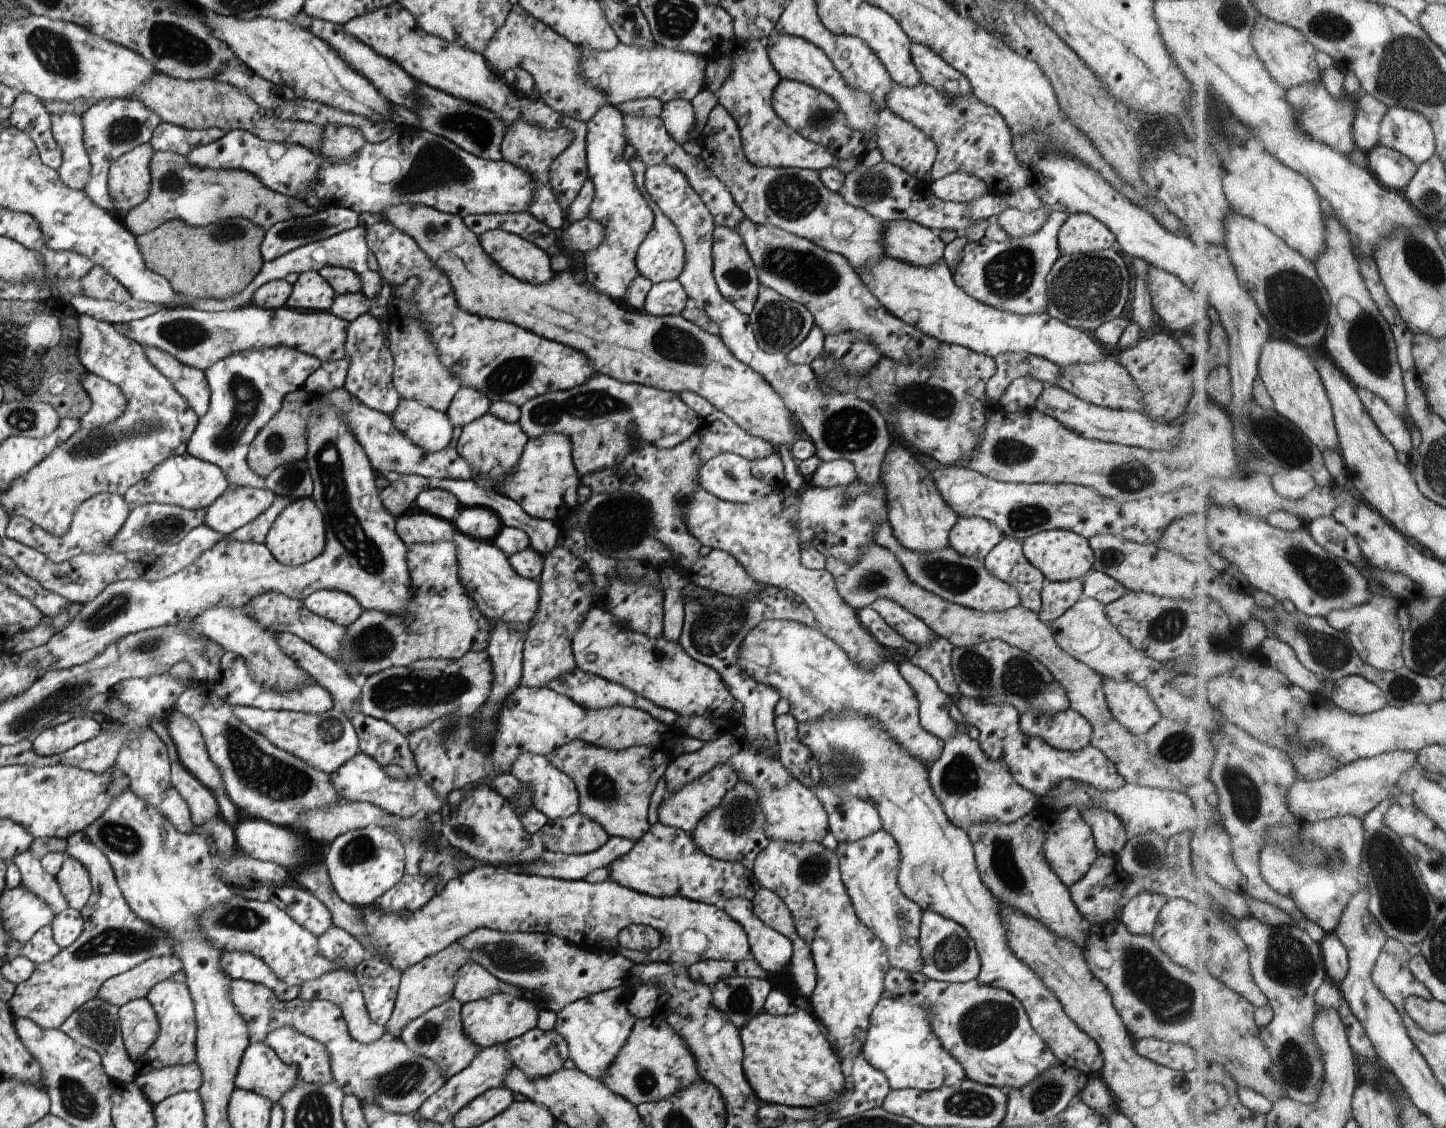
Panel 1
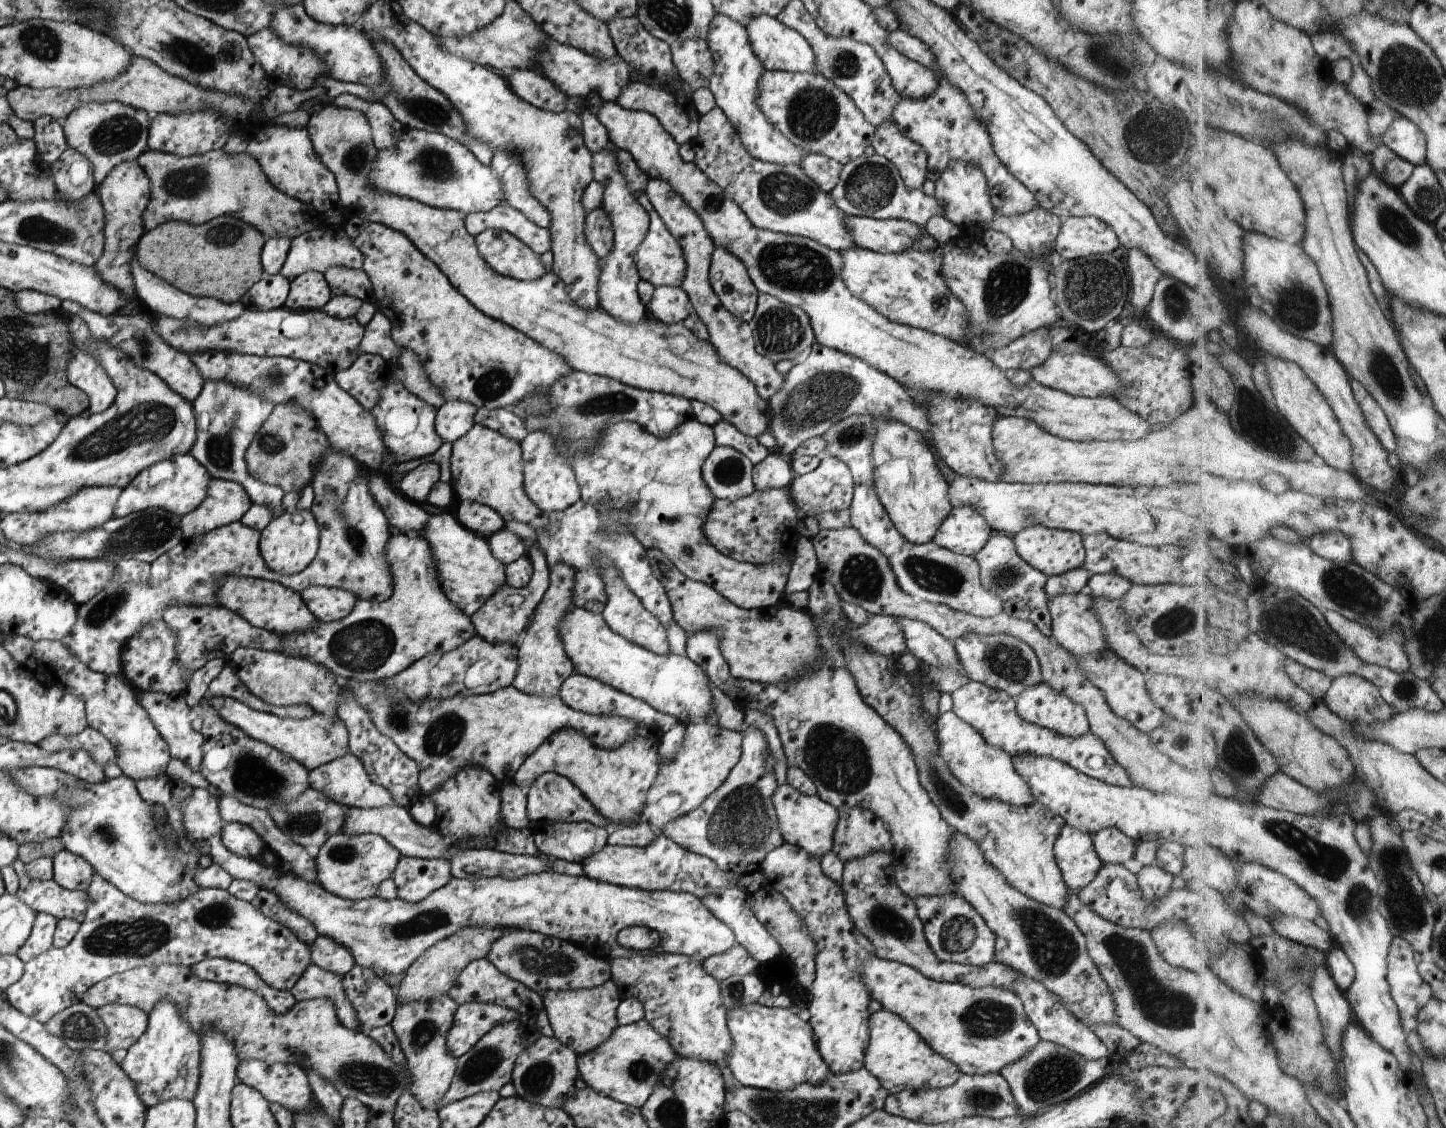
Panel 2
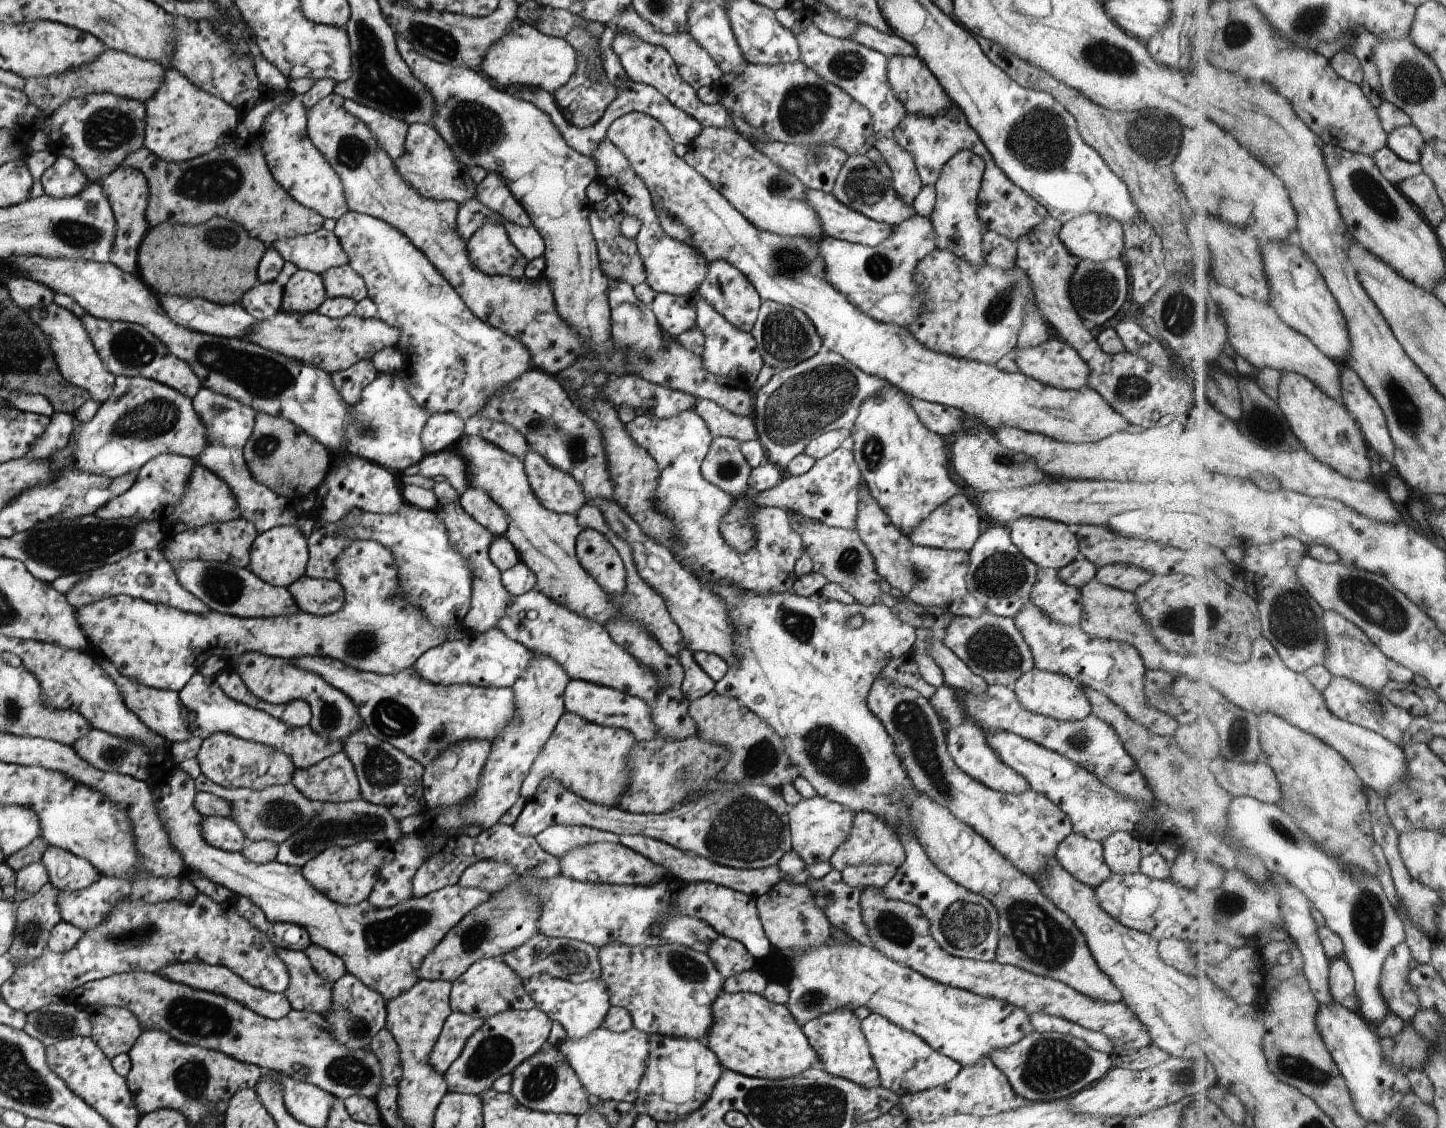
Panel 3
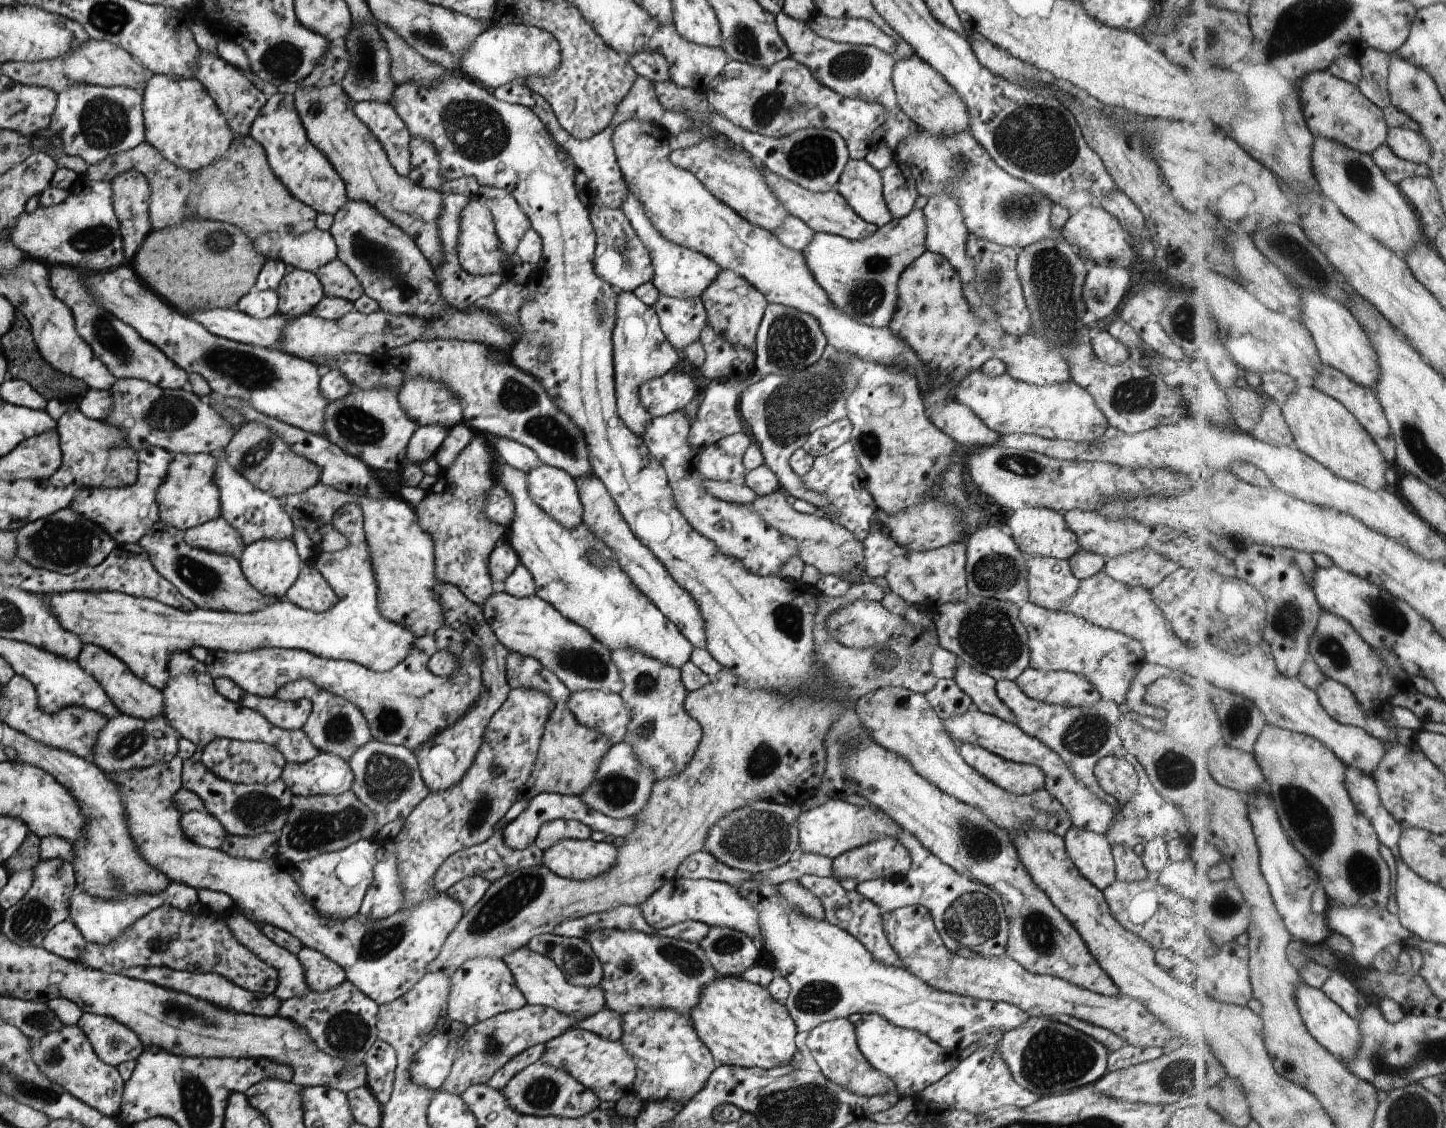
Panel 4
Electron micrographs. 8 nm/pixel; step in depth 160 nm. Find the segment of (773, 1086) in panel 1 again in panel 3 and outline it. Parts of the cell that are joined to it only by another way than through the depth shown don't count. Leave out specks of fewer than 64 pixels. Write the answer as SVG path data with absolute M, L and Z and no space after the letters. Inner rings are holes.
M722 990L709 1005L709 1012L712 1023L703 1044L715 1054L723 1069L753 1078L782 1079L799 1074L818 1061L817 1054L809 1046L801 1027L797 1026L787 1007L771 1002L763 995L748 992L728 993Z

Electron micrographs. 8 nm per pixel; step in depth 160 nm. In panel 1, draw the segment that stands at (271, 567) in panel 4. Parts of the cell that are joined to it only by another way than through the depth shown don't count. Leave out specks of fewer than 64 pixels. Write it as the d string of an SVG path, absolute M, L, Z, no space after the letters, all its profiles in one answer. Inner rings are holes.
M311 498L295 499L277 515L263 543L277 562L285 566L299 566L311 561L323 550L325 546L323 522L323 515L317 510Z

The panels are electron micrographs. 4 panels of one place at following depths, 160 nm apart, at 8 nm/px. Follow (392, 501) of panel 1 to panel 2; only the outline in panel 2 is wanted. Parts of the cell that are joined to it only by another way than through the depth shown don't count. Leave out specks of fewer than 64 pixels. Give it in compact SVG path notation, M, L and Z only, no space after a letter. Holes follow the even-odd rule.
M425 461L407 471L399 482L399 494L413 504L427 508L426 498L434 482L439 478L439 467L435 462Z

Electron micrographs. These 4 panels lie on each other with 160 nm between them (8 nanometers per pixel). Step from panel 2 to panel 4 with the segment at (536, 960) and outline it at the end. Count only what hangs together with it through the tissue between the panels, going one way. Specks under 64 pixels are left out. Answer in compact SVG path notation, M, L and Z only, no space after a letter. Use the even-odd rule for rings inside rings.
M551 932L533 937L526 945L550 958L570 984L597 987L602 979L602 966L583 939Z

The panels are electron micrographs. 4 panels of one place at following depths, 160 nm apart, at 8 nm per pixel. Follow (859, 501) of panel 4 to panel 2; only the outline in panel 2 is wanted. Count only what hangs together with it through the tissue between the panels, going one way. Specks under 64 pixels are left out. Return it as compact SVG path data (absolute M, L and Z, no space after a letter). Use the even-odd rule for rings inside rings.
M823 453L818 465L811 471L799 476L794 476L787 486L788 495L801 515L821 517L825 513L836 513L848 510L852 499L852 474L849 467L835 455Z

